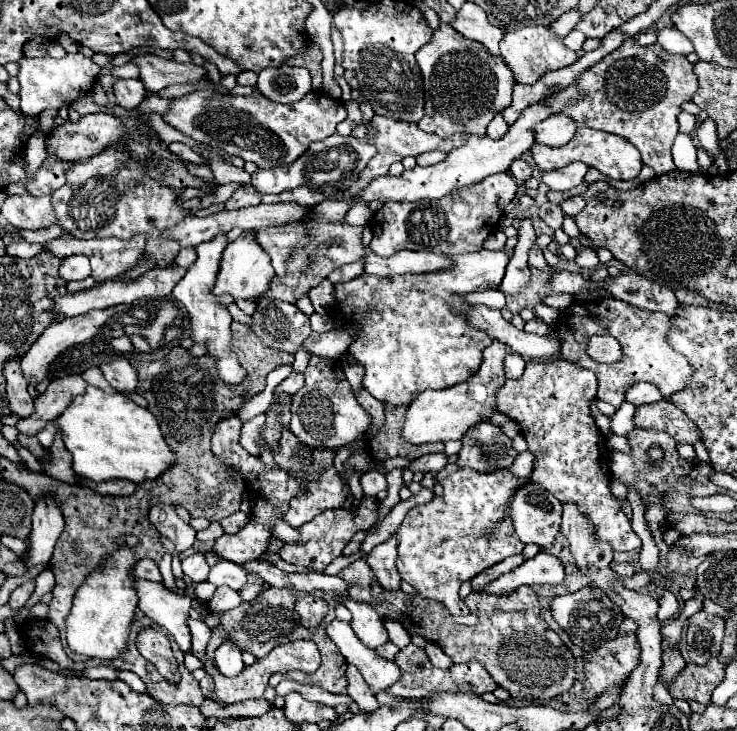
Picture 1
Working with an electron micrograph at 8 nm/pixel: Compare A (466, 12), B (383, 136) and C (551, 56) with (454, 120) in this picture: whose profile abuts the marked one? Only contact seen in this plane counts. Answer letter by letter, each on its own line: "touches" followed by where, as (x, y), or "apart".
A: touches (475, 41)
B: touches (437, 135)
C: touches (509, 68)

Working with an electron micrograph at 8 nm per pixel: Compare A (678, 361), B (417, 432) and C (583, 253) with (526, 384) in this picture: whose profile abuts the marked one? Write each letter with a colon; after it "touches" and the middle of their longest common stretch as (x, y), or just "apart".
A: touches (586, 369)
B: touches (496, 393)
C: apart

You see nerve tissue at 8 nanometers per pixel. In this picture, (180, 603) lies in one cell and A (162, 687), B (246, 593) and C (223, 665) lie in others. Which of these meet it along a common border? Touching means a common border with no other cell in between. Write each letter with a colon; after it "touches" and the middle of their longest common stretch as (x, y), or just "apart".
A: touches (176, 642)
B: apart
C: apart

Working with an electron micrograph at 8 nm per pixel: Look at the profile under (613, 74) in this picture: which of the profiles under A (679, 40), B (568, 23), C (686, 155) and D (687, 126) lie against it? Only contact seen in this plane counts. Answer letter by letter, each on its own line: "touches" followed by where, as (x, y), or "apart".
A: touches (668, 52)
B: apart
C: touches (671, 150)
D: touches (677, 121)

